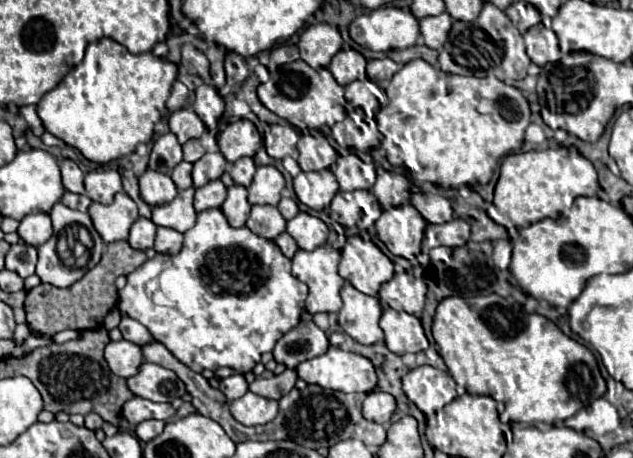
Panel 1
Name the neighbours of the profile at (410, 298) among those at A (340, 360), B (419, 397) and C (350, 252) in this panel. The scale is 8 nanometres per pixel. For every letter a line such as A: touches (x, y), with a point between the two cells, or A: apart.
A: apart
B: apart
C: touches (384, 283)

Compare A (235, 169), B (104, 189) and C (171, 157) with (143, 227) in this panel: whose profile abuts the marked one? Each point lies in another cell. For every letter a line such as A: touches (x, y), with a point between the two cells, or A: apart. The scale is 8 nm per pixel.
A: apart
B: apart
C: apart

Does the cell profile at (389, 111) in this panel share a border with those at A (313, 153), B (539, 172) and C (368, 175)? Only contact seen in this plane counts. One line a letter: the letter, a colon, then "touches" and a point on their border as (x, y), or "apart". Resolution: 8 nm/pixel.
A: apart
B: touches (502, 158)
C: apart

